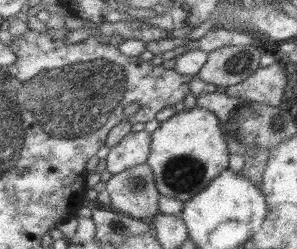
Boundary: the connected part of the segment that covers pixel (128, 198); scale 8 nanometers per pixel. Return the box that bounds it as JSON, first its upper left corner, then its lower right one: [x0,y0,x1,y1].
[106,162,160,219]

